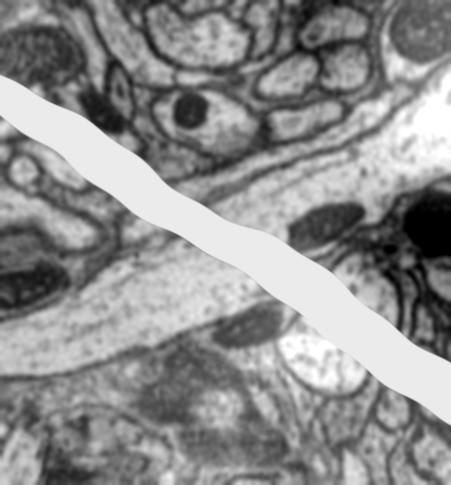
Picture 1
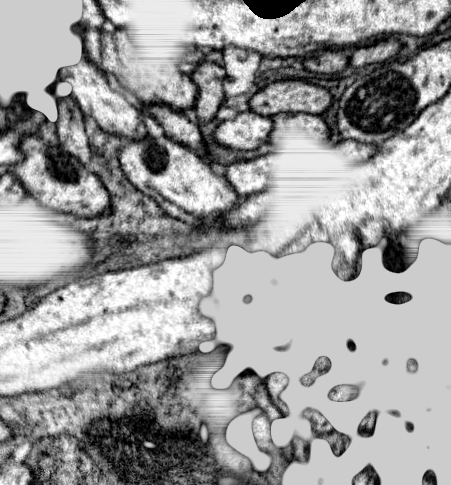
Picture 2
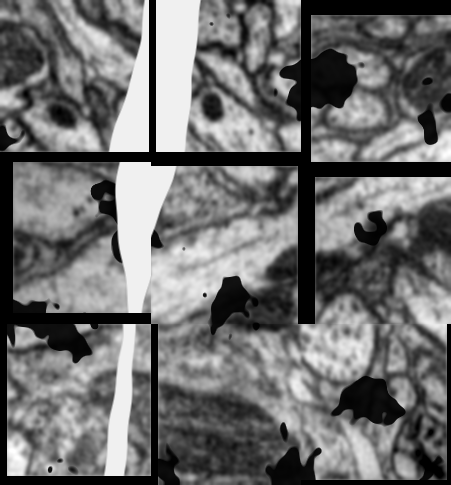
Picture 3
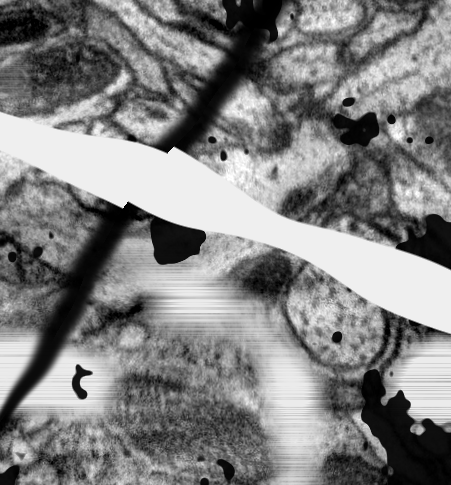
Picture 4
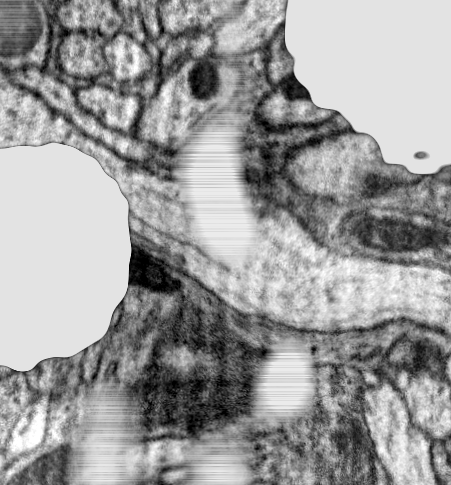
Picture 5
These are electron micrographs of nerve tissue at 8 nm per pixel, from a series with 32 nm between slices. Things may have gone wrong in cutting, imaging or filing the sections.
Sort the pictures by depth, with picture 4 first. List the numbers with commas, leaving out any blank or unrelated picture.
4, 3, 2, 5, 1

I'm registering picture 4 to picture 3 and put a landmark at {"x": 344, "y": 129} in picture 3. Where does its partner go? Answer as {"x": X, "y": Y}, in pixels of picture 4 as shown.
{"x": 316, "y": 34}

